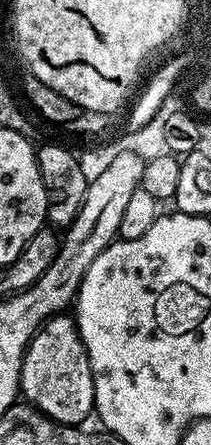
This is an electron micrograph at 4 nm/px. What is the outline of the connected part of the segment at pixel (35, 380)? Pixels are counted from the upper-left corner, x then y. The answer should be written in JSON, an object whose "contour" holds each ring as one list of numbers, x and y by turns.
{"contour":[[53,315,41,325,38,332,28,342,24,350,22,367,20,368,20,393,27,404,36,406,41,413,59,421,61,425,83,426,84,420,93,416,96,400,94,399,94,379,86,347,80,338,75,320,68,315]]}

